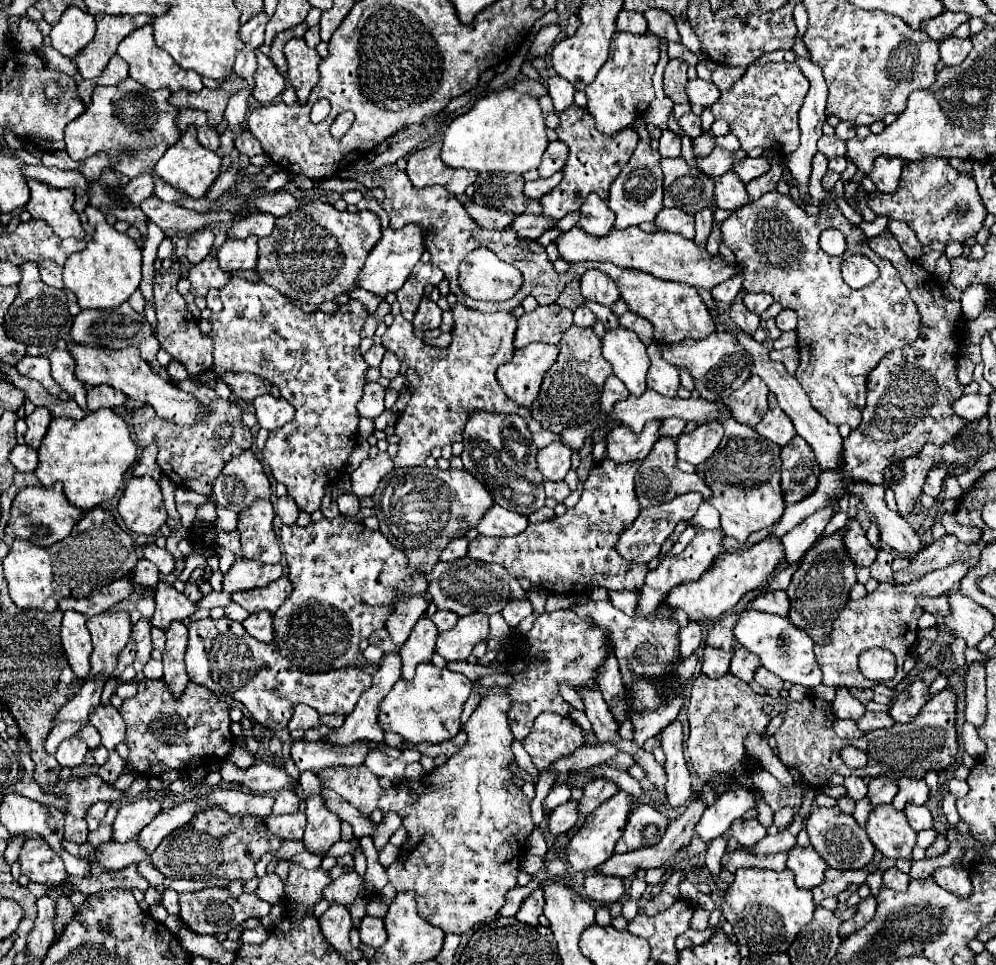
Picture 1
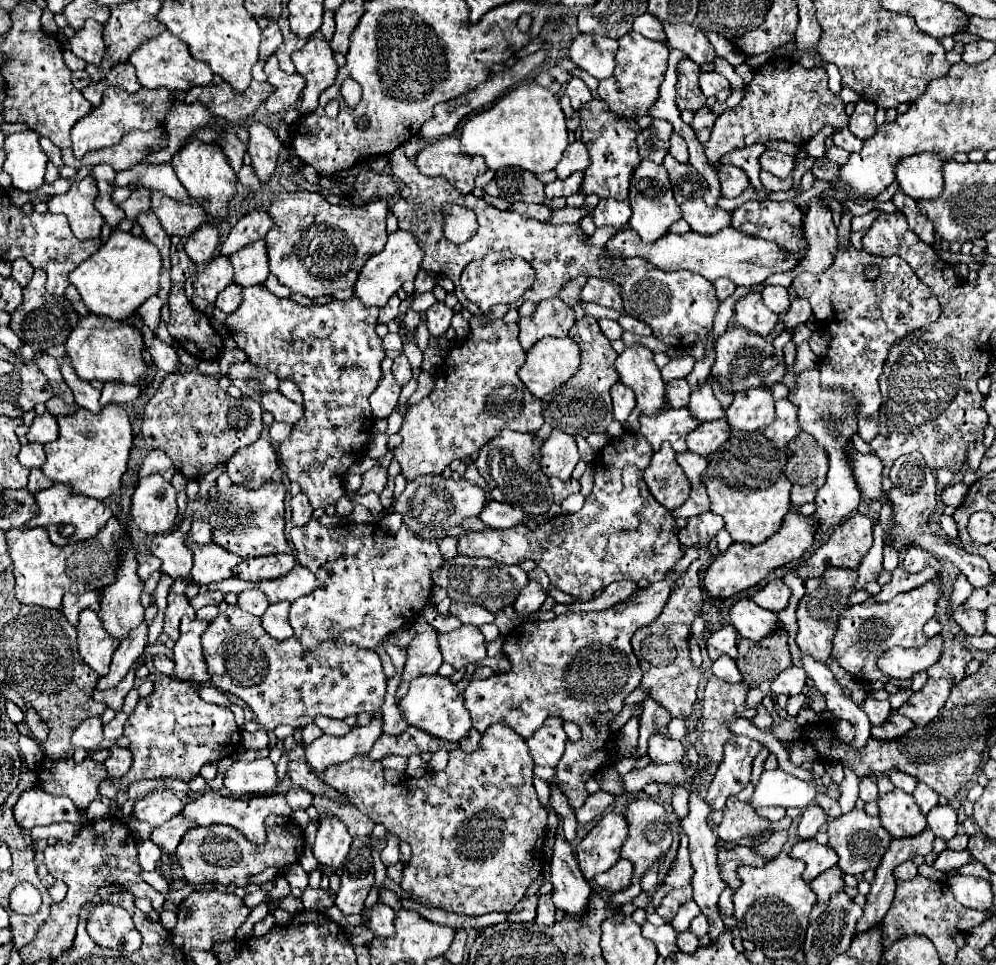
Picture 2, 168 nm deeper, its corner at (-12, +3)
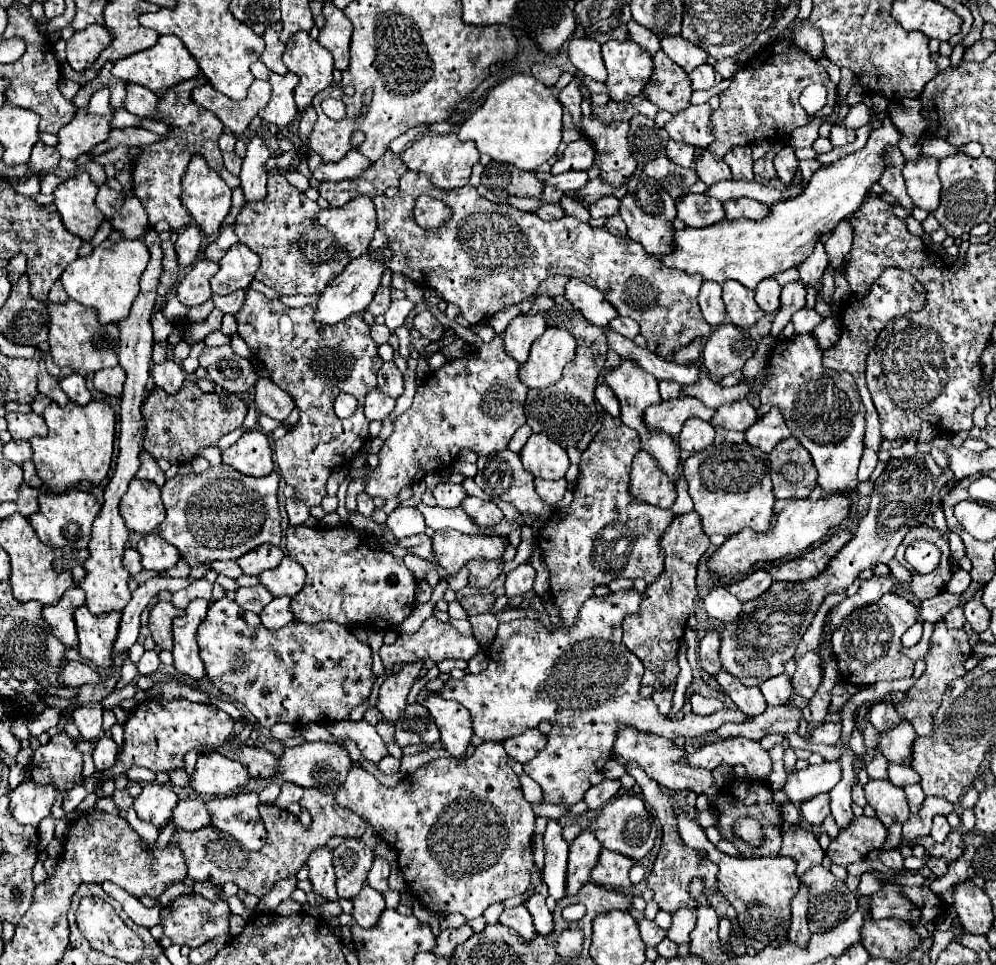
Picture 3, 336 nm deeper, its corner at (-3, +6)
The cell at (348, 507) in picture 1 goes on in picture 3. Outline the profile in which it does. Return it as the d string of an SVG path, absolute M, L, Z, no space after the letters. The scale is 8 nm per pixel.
M363 491L363 493L359 493L359 495L357 495L357 511L359 511L361 515L365 515L365 517L371 517L373 509L375 509L373 499L371 499L365 491Z

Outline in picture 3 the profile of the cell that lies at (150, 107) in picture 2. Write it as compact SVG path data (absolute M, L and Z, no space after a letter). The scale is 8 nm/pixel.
M101 87L93 93L89 107L79 109L71 123L61 127L57 149L65 159L77 159L83 153L89 153L95 145L103 143L111 131L111 119L115 109L109 103L107 87Z

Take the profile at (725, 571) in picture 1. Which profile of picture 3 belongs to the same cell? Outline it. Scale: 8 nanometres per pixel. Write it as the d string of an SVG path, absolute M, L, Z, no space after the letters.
M845 493L831 495L829 499L819 499L811 503L809 499L791 499L791 501L777 501L773 507L773 523L767 533L755 533L751 529L743 529L735 537L729 537L707 561L709 571L717 575L739 575L747 573L753 563L769 563L783 559L787 555L803 553L807 547L817 543L829 529L837 527L843 519L847 519L851 507L851 497Z

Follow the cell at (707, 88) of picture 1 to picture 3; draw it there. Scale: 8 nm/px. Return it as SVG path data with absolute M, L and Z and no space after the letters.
M699 65L691 71L691 87L697 91L697 89L711 89L715 87L717 83L723 81L723 77L711 67L711 65Z

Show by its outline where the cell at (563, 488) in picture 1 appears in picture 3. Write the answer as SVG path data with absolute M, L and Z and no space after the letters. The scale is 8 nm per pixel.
M535 479L535 491L543 501L547 501L549 505L555 505L567 491L567 479L559 479L559 481Z

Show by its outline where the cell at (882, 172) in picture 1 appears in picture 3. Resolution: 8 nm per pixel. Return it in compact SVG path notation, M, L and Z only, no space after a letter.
M919 155L915 161L907 161L903 167L903 177L907 185L907 193L919 209L935 211L939 207L939 191L941 181L937 175L939 159Z

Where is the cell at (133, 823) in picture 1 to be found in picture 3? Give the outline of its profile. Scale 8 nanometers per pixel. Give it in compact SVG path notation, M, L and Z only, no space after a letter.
M143 783L141 795L133 801L133 809L137 811L139 819L149 821L157 829L161 829L167 825L177 801L179 799L171 787L159 783Z

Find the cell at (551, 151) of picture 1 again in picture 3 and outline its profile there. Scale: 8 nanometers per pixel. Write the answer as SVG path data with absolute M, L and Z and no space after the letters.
M587 139L573 141L565 147L561 159L557 159L551 167L551 175L559 175L565 171L587 171L593 163L593 145Z

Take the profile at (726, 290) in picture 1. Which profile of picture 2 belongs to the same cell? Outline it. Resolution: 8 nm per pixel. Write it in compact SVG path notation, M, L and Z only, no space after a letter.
M719 278L714 282L716 298L718 300L726 300L730 294L734 294L734 284L728 278Z

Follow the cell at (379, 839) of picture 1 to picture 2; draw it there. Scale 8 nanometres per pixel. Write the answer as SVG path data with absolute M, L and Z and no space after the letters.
M386 834L386 840L388 840L388 844L386 844L386 848L382 850L382 862L384 862L384 866L388 868L388 866L392 866L392 864L396 864L398 862L398 844L400 844L400 840L396 838L396 836L392 836L392 834Z

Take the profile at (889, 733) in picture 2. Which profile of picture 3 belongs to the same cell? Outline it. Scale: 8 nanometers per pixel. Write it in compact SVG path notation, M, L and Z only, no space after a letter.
M899 723L899 727L893 727L891 731L879 733L877 749L883 751L883 755L893 763L907 763L911 757L911 745L915 741L915 729L911 723Z

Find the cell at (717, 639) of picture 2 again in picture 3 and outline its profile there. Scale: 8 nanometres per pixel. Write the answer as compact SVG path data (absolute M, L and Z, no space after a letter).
M717 631L705 633L705 637L699 641L699 663L709 675L715 675L721 669L719 643L721 643L721 637Z

